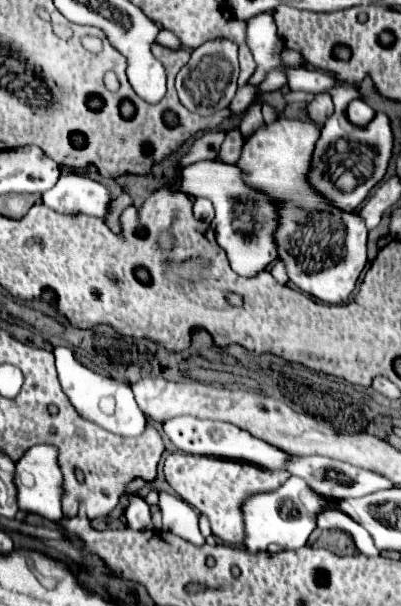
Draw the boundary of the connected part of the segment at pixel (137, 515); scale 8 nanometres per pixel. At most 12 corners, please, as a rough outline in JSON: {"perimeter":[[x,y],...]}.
{"perimeter":[[141,497],[125,511],[131,529],[153,529],[151,511]]}

